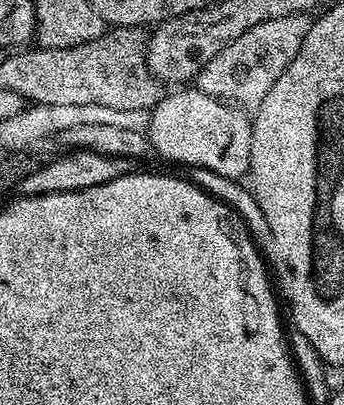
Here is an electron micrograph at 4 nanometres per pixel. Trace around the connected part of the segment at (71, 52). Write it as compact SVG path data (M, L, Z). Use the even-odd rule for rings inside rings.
M110 27L106 32L102 33L96 39L92 39L88 43L83 45L77 45L76 47L64 47L63 49L44 49L42 48L42 59L38 55L38 59L34 59L34 67L32 67L32 61L30 61L30 67L28 67L28 61L26 61L26 67L20 67L20 69L26 69L26 71L58 71L58 104L95 104L103 107L117 107L119 111L140 111L141 109L153 109L154 106L162 102L164 96L163 82L154 77L150 73L150 68L146 62L146 43L148 40L148 33L145 28L142 27Z

